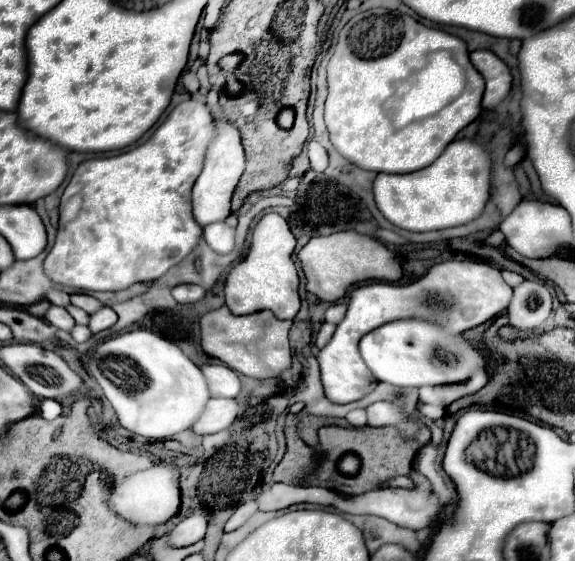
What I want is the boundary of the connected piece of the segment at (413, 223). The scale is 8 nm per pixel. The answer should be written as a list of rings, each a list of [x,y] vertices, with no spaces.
[[[458,139],[452,141],[444,149],[442,157],[438,157],[426,169],[406,175],[378,173],[374,181],[374,199],[382,215],[392,225],[408,231],[438,231],[466,225],[480,217],[490,199],[490,181],[490,153],[472,139]]]

